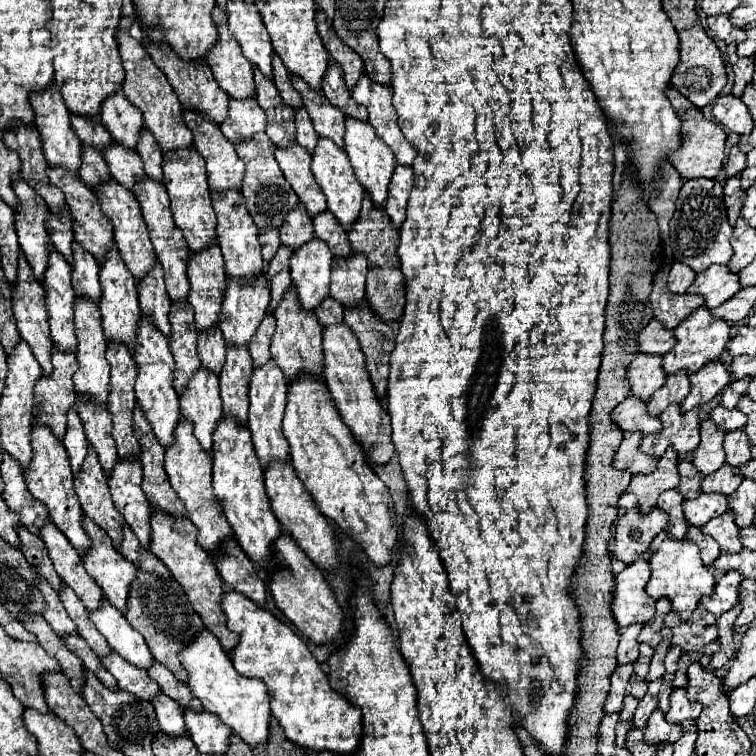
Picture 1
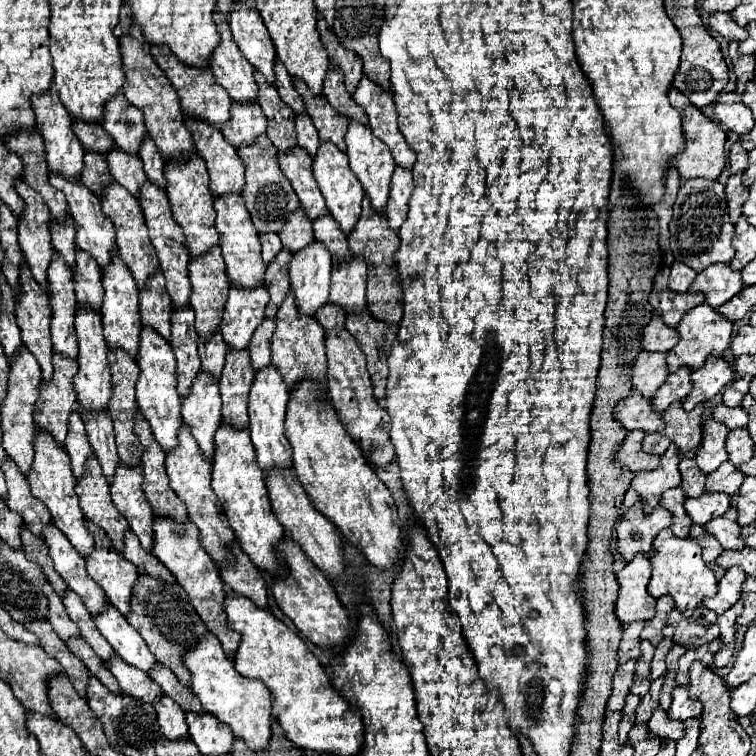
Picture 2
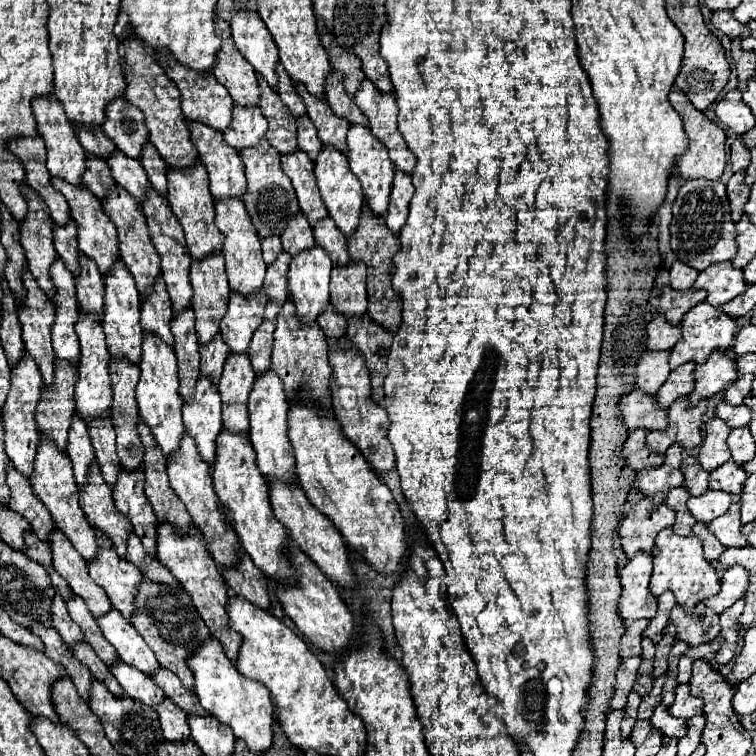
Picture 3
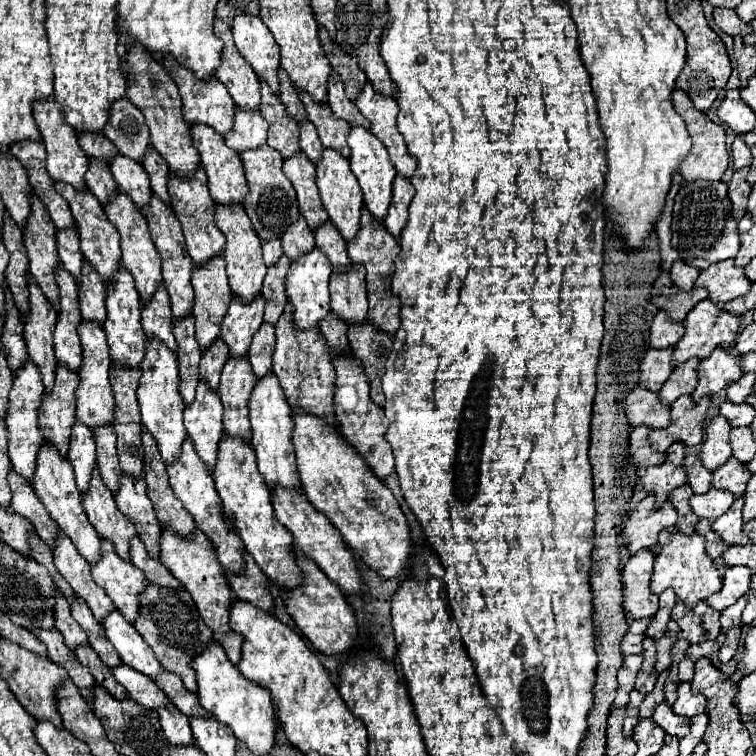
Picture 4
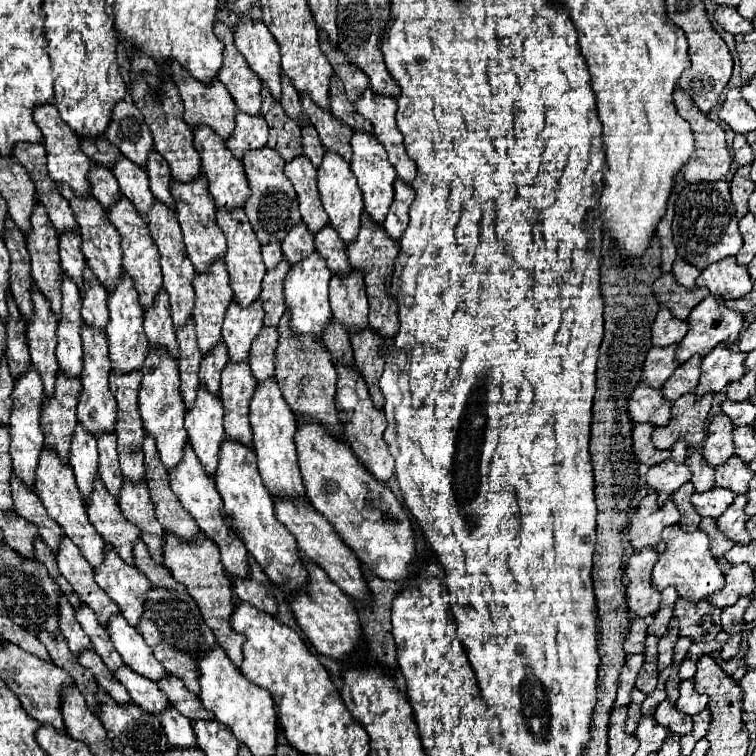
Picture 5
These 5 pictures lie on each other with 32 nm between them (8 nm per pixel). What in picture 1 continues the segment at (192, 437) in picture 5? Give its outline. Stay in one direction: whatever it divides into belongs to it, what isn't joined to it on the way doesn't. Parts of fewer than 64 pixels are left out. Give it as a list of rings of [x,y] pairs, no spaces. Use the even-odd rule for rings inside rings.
[[[200,368],[180,398],[182,416],[194,426],[194,436],[202,448],[212,454],[212,434],[222,418],[222,400],[218,394],[218,376]]]

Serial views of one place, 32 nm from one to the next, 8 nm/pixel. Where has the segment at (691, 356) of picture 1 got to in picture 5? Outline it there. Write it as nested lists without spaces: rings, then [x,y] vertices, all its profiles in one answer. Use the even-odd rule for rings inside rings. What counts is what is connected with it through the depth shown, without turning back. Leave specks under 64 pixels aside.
[[[714,296],[704,298],[704,300],[690,312],[688,324],[690,324],[690,330],[688,330],[688,334],[684,336],[684,340],[678,344],[678,362],[686,362],[686,360],[688,360],[690,356],[694,356],[694,354],[706,356],[714,346],[718,346],[718,344],[722,344],[722,342],[724,342],[726,346],[734,346],[734,344],[738,342],[738,338],[740,338],[740,330],[746,326],[742,312],[728,308],[722,298],[714,298]]]

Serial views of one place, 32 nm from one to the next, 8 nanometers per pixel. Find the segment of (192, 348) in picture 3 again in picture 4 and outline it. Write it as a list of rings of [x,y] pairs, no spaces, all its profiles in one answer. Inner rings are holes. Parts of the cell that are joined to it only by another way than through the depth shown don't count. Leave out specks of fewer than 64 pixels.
[[[188,316],[182,322],[174,324],[174,334],[178,342],[178,370],[180,370],[180,394],[184,398],[184,404],[190,406],[196,396],[196,386],[200,382],[198,378],[198,362],[202,358],[202,350],[198,348],[196,336],[194,336],[194,318]]]

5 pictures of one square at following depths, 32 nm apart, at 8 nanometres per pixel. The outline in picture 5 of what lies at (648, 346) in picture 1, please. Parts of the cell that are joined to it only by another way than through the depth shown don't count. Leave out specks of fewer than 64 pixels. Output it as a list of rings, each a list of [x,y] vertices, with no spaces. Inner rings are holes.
[[[662,308],[656,316],[656,322],[652,326],[652,344],[654,346],[670,346],[678,344],[686,332],[690,330],[686,320],[678,320],[670,308]]]

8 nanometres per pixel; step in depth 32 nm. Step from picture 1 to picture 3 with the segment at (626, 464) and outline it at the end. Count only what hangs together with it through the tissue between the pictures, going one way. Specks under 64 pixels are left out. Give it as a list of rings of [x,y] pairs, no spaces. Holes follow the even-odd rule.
[[[636,428],[628,434],[624,454],[626,454],[626,464],[634,470],[658,466],[664,462],[664,454],[654,454],[652,450],[648,450],[646,434],[648,434],[648,430],[644,430],[644,428]]]

